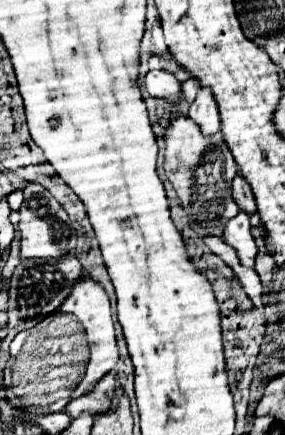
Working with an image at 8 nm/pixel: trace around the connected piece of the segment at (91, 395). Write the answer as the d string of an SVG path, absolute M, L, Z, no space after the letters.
M100 382L90 392L86 392L84 396L78 396L78 398L68 402L68 406L66 406L68 416L76 418L82 412L90 412L90 414L100 412Z

